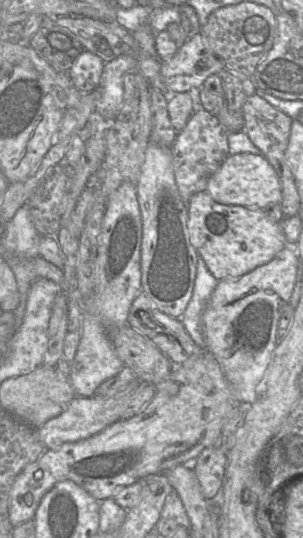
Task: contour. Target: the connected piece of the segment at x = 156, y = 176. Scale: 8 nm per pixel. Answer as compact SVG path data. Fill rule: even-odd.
M149 141L136 192L142 218L141 292L160 311L180 319L192 296L198 254L189 239L187 205L175 181L171 148Z

